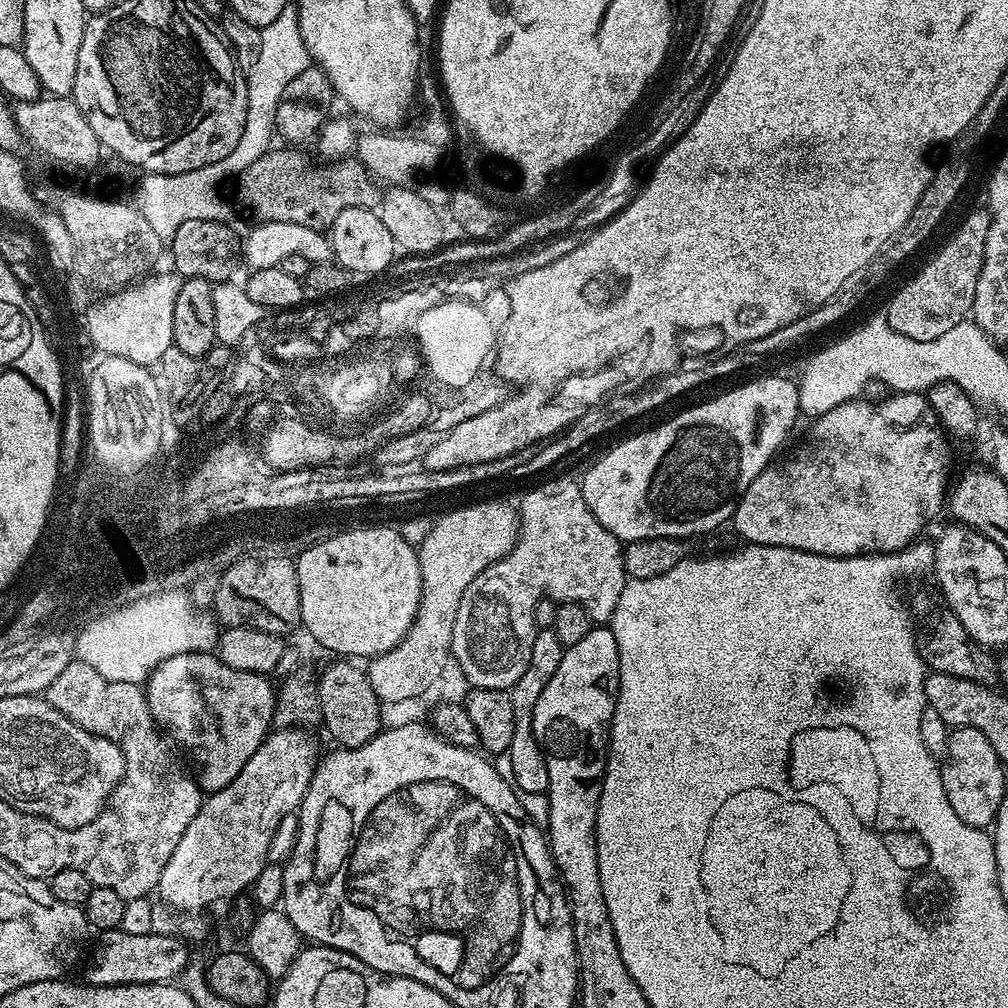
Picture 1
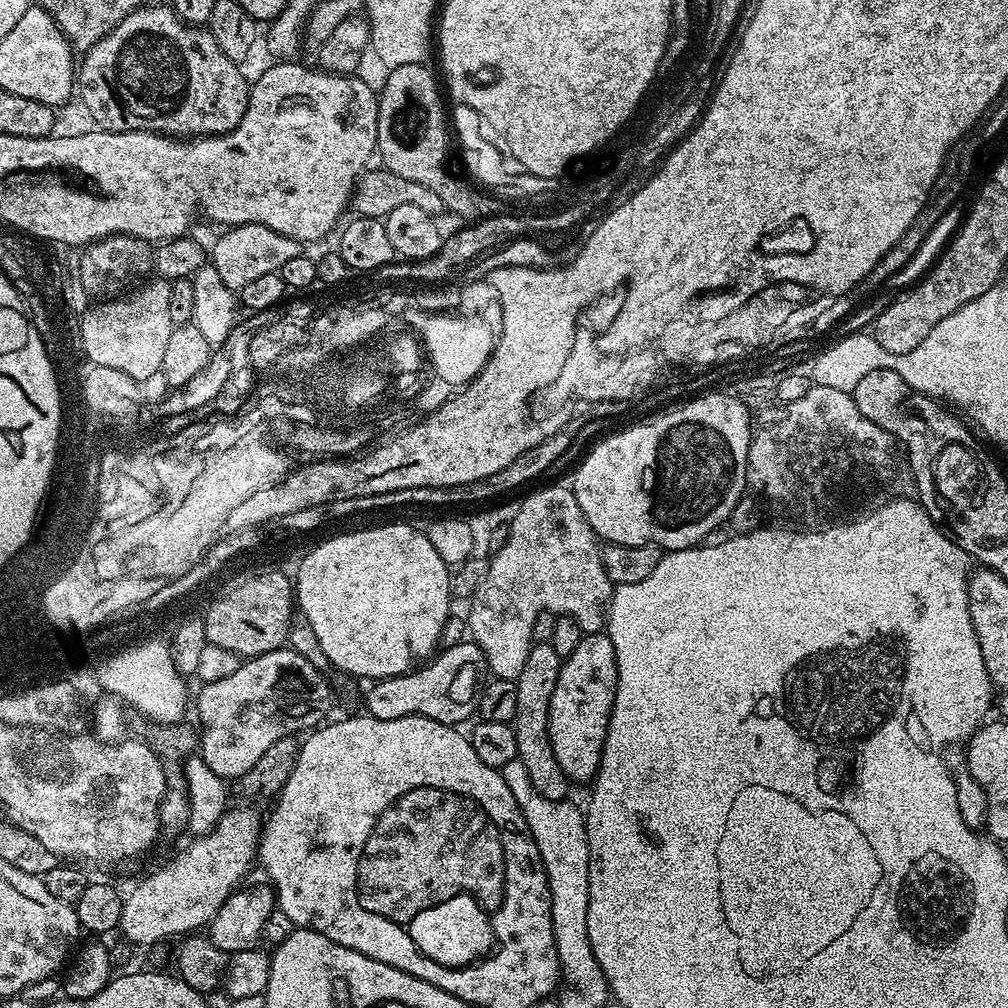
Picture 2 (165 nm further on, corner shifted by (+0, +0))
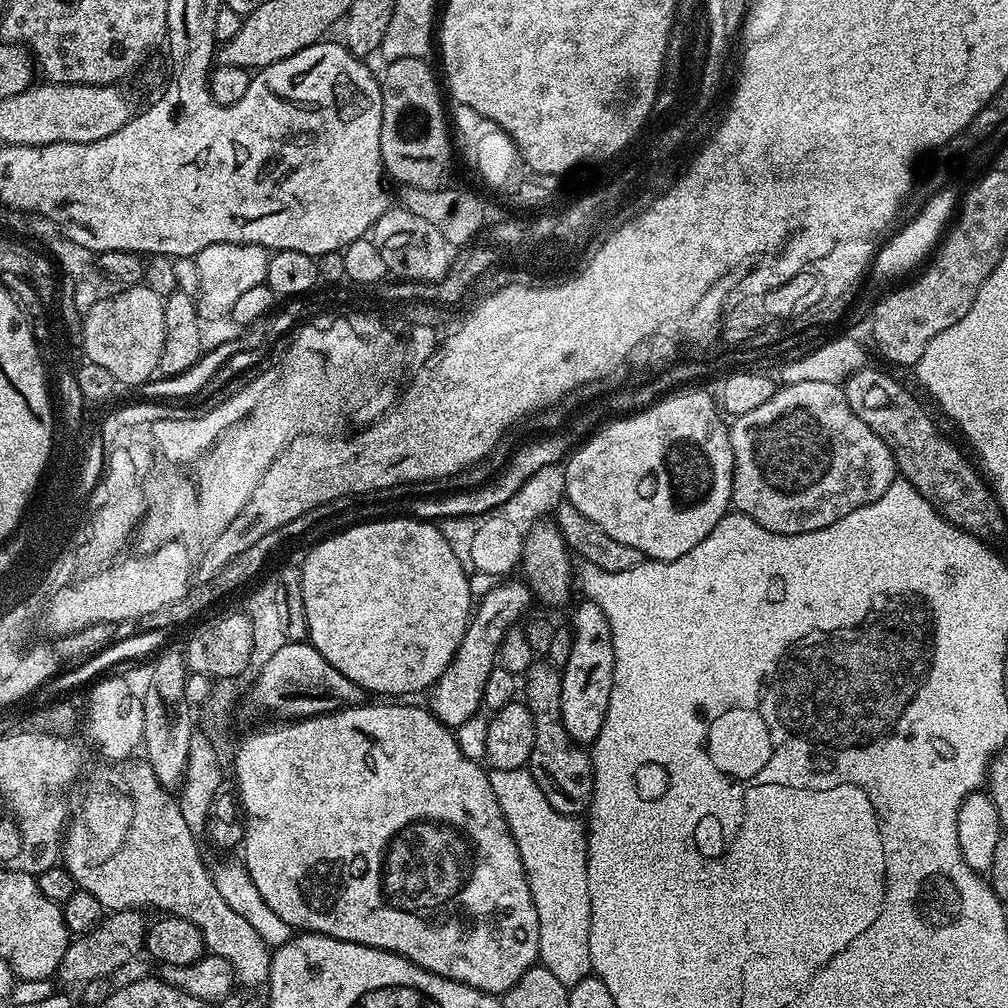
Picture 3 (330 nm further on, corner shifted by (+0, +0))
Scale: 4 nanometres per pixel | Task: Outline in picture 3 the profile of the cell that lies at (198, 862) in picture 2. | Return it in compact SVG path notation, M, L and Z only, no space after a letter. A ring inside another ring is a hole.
M140 910L114 912L100 923L93 932L77 936L71 941L60 963L58 980L64 984L83 986L88 980L111 977L136 951L146 944L145 913Z

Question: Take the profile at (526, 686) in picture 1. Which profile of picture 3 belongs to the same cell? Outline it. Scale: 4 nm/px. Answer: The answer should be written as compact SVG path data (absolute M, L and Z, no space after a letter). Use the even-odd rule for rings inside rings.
M533 659L522 675L522 700L534 714L534 750L526 765L528 773L538 782L538 790L546 794L546 802L567 816L579 817L592 805L594 778L592 757L570 738L562 722L562 672L547 659Z

